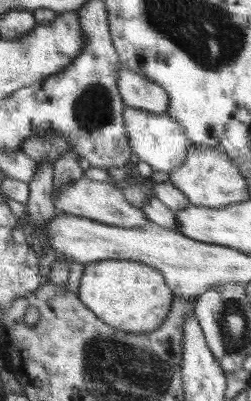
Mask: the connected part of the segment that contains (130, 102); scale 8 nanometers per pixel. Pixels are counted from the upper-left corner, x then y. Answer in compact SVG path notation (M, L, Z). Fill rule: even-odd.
M120 67L118 86L126 107L157 114L164 114L168 109L169 97L166 90L127 67Z

